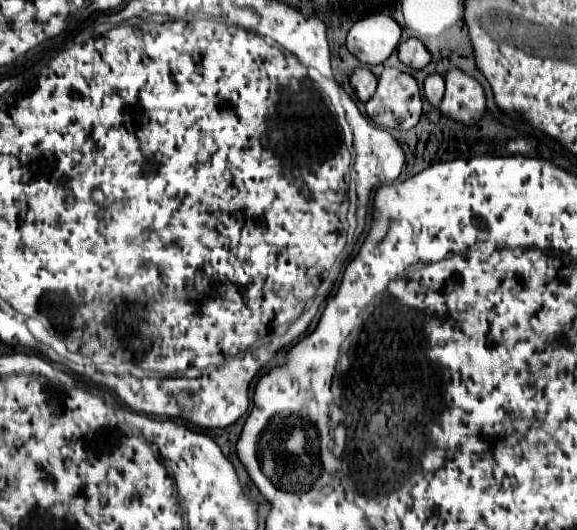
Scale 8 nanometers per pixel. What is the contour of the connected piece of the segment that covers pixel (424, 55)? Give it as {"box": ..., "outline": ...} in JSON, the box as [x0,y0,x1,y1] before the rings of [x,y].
{"box":[398,38,432,70],"outline":[[[408,38],[408,40],[400,42],[400,46],[398,46],[398,58],[400,58],[402,64],[406,64],[410,68],[416,68],[416,70],[426,68],[430,64],[430,60],[432,60],[430,52],[416,38]]]}

